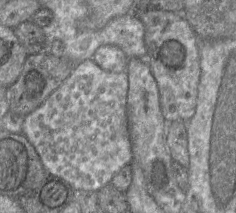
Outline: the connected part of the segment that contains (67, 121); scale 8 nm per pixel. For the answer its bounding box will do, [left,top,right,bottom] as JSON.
[23,59,133,192]

